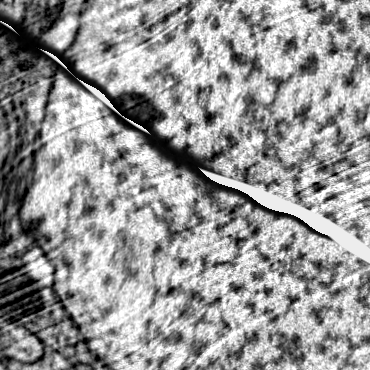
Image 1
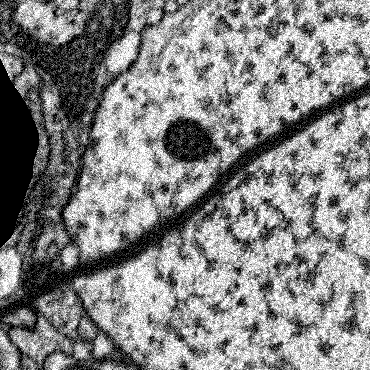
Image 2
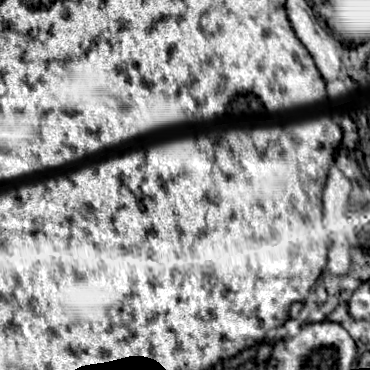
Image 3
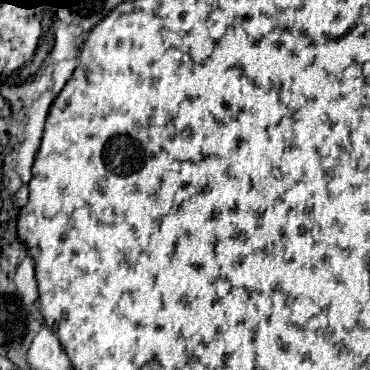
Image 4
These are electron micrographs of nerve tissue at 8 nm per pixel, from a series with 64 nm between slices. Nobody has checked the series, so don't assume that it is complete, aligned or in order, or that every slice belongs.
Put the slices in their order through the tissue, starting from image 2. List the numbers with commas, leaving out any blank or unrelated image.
2, 1, 3, 4

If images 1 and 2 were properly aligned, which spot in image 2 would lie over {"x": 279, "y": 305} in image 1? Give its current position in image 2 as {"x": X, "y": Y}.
{"x": 283, "y": 330}

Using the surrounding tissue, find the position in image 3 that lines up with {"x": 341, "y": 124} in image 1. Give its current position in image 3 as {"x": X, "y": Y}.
{"x": 36, "y": 118}

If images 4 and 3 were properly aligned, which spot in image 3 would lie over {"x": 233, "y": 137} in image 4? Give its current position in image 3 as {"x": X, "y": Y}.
{"x": 134, "y": 100}

